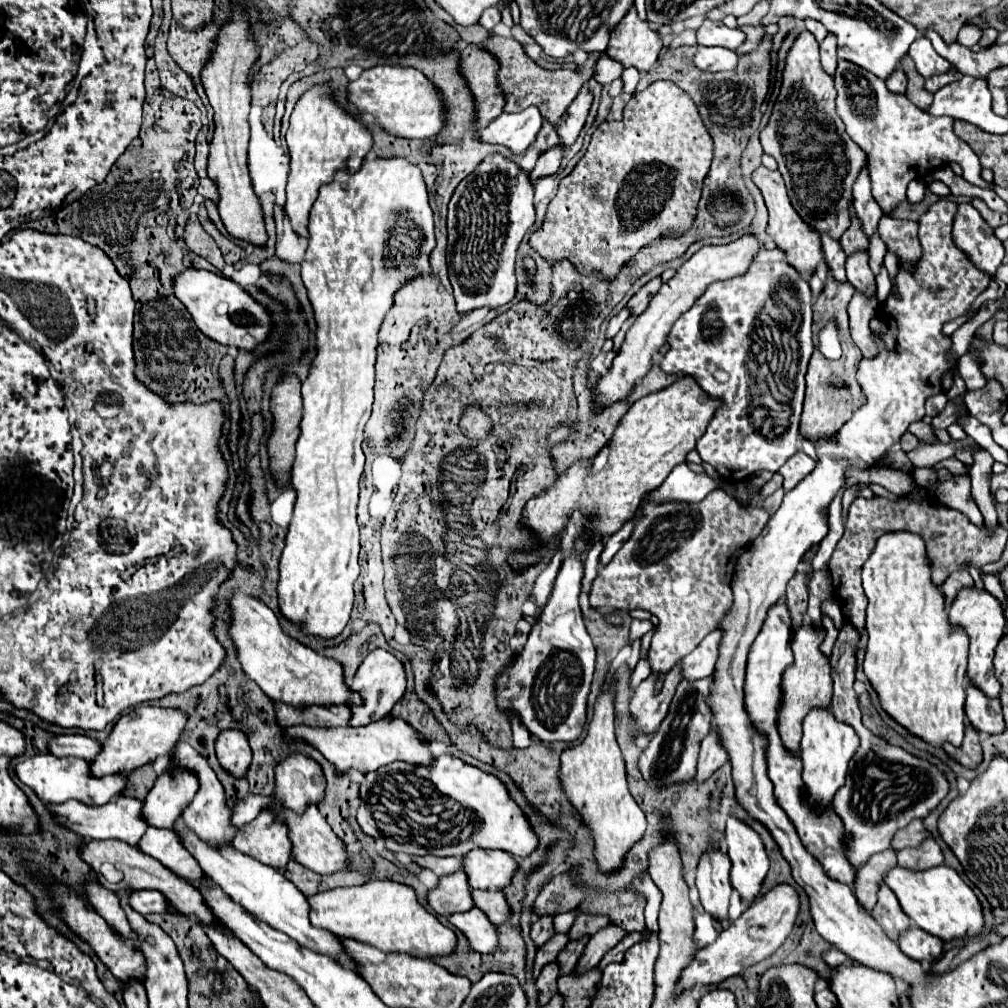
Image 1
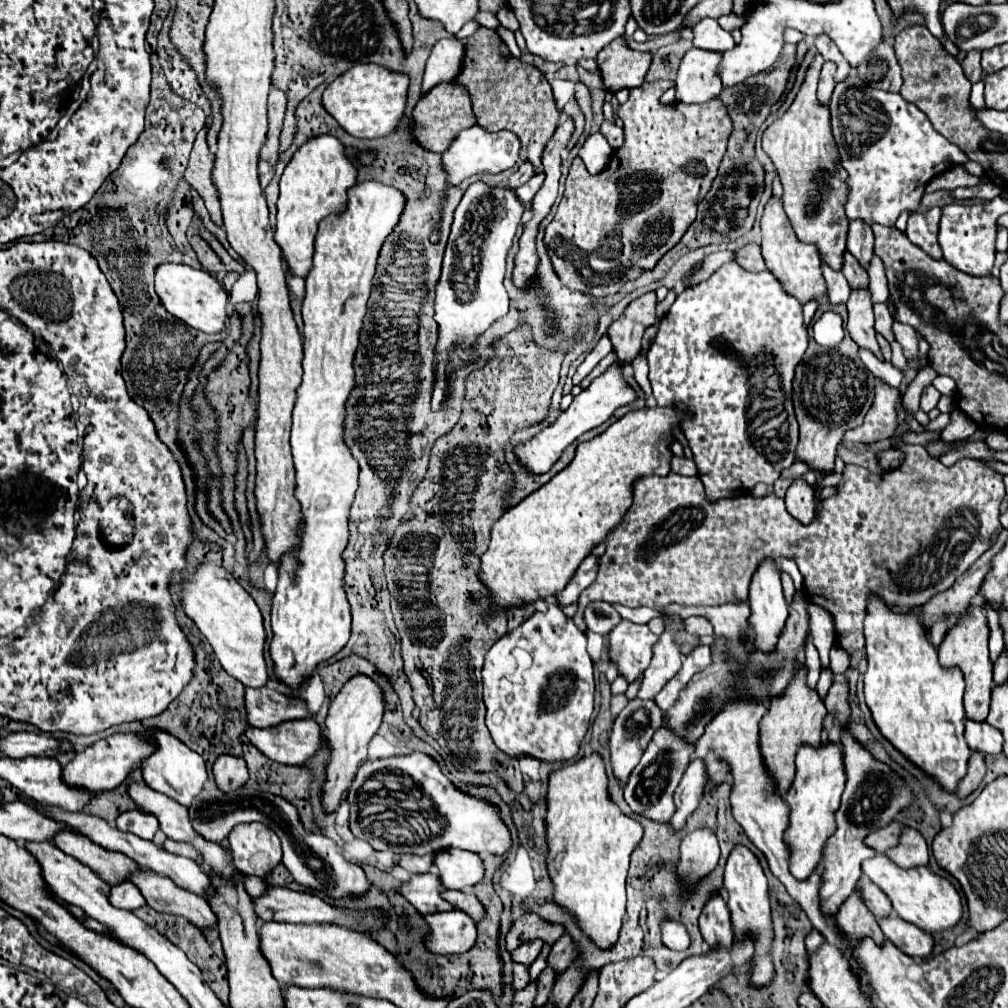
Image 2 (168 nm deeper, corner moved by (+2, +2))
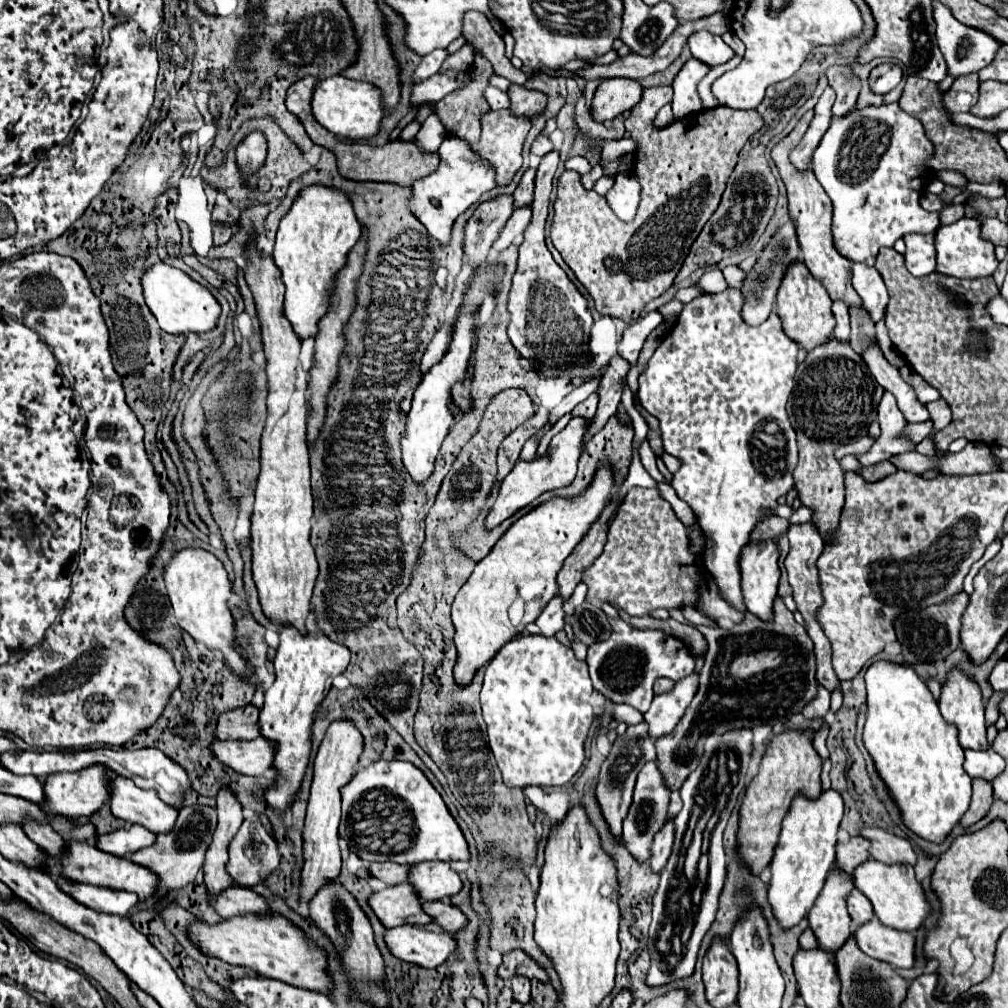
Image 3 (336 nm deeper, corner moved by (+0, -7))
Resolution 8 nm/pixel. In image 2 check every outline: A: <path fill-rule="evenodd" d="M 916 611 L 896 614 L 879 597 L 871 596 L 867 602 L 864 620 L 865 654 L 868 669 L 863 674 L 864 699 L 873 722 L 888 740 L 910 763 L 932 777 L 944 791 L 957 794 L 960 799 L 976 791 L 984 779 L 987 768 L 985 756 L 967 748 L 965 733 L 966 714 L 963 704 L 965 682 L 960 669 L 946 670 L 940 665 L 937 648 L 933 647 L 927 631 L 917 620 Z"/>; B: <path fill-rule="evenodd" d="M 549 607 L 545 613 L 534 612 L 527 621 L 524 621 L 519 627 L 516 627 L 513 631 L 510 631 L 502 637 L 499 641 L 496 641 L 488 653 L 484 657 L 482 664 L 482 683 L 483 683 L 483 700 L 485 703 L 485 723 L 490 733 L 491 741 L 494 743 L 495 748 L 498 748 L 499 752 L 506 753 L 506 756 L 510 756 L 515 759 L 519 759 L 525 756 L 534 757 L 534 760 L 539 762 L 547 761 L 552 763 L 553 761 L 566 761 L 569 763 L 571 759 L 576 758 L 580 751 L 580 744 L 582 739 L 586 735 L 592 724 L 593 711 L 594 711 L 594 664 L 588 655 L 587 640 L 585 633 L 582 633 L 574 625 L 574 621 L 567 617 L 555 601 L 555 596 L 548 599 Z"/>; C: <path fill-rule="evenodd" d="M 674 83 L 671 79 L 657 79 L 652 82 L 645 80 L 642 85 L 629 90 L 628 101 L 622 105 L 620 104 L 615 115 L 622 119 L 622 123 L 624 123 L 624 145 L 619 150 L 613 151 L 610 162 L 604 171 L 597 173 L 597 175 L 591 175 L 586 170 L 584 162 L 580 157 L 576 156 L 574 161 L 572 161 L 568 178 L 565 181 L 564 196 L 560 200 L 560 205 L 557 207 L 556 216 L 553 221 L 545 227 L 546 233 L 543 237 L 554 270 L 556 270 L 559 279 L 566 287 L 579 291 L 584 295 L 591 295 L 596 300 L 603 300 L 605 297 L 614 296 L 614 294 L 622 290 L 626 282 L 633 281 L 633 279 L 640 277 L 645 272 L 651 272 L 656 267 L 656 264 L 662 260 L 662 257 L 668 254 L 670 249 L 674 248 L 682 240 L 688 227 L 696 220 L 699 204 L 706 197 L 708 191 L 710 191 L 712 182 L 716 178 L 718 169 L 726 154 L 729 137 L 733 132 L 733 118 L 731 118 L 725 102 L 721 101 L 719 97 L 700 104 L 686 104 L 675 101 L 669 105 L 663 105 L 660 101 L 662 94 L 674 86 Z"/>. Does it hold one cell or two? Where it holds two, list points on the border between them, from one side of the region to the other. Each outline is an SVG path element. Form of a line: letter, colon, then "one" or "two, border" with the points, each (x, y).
A: two, border (971, 752), (968, 757), (966, 772), (957, 784), (957, 793)
B: one
C: one

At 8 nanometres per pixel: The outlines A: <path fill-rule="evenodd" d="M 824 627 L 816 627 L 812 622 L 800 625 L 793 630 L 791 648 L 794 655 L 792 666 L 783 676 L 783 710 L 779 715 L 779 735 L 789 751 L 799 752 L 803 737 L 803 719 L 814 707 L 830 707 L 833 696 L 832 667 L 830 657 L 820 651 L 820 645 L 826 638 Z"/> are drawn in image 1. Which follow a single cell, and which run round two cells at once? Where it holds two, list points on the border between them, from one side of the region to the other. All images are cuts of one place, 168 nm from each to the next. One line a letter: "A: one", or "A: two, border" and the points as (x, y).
A: one

